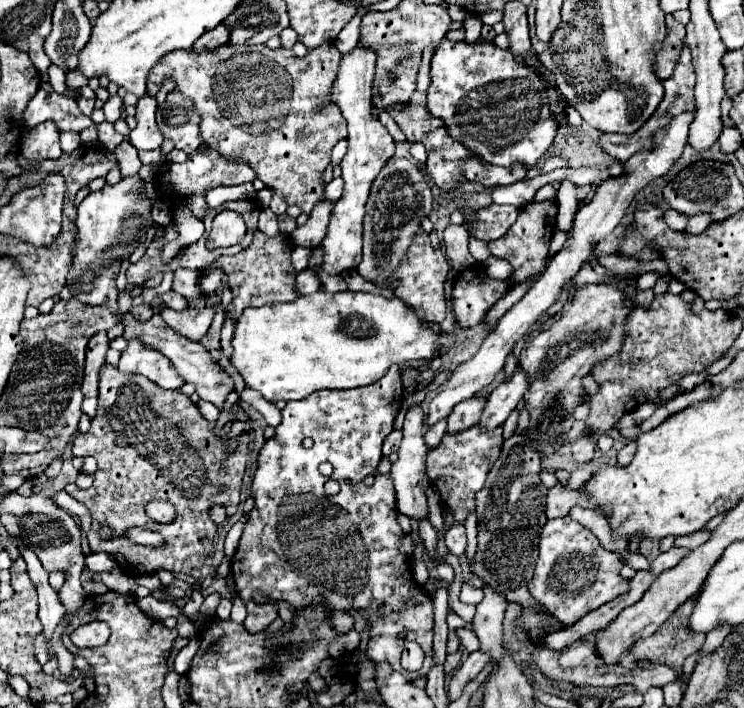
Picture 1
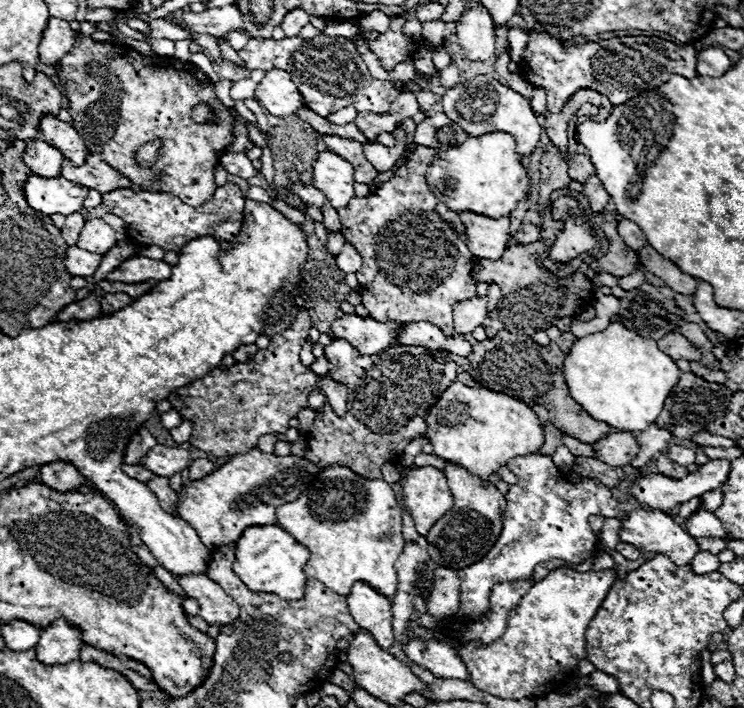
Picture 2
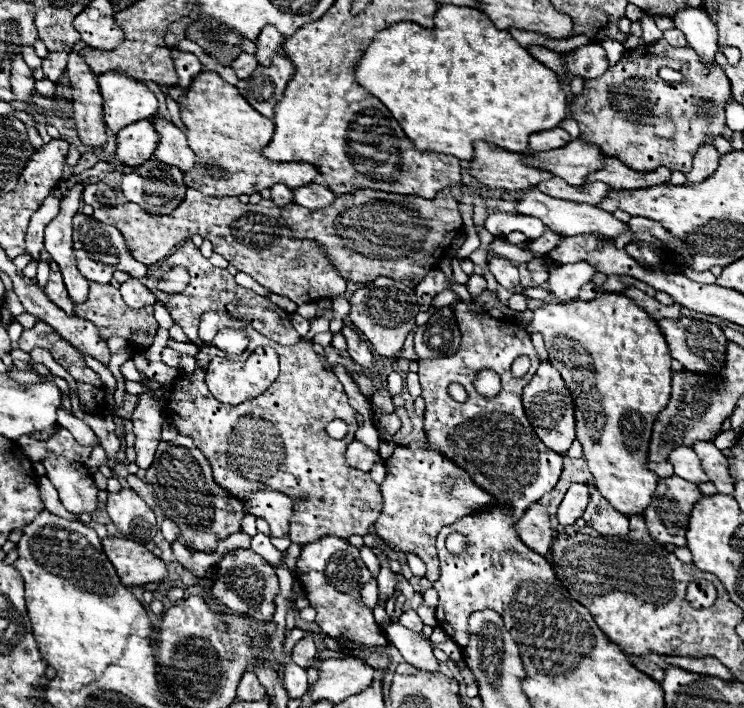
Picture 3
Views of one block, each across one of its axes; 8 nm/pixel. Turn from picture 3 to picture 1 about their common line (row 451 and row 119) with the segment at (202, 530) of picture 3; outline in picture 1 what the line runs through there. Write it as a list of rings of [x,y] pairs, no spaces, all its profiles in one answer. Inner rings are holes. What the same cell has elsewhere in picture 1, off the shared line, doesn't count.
[[[168,94],[166,106],[158,108],[156,112],[156,120],[162,134],[174,140],[176,148],[184,150],[186,154],[192,154],[202,144],[198,134],[200,116],[194,112],[190,98],[182,94]]]

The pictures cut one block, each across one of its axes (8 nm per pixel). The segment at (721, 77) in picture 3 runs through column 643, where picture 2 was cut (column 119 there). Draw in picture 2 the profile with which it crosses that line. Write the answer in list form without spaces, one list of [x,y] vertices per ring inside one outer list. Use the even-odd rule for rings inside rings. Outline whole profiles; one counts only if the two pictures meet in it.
[[[80,38],[78,46],[66,54],[60,62],[56,62],[62,72],[58,74],[60,84],[64,86],[64,92],[68,96],[74,122],[72,126],[78,130],[78,134],[88,140],[86,148],[92,154],[100,154],[104,162],[114,166],[120,174],[126,174],[130,182],[144,186],[144,190],[162,190],[176,194],[182,202],[190,206],[202,206],[208,202],[216,190],[214,184],[214,168],[218,166],[218,158],[228,150],[228,144],[232,140],[234,122],[230,116],[230,110],[224,106],[224,120],[210,122],[210,124],[196,124],[190,120],[190,108],[198,102],[212,102],[218,104],[218,96],[214,92],[214,82],[194,64],[180,62],[170,56],[142,56],[134,48],[126,44],[98,44],[90,38]],[[150,140],[162,140],[162,148],[158,152],[158,158],[152,168],[142,168],[136,162],[136,150]],[[164,172],[164,180],[156,182],[154,174]]]

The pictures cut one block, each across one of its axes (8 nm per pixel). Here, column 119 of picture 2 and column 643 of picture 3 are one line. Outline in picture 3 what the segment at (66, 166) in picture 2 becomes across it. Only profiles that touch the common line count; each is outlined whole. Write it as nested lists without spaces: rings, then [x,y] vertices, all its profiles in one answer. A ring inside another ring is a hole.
[[[606,158],[604,168],[592,172],[586,180],[606,182],[616,190],[634,190],[634,188],[640,190],[640,188],[666,184],[670,180],[670,174],[672,172],[666,166],[660,166],[654,172],[636,172],[636,170],[630,170],[626,164],[622,164],[618,158]]]

